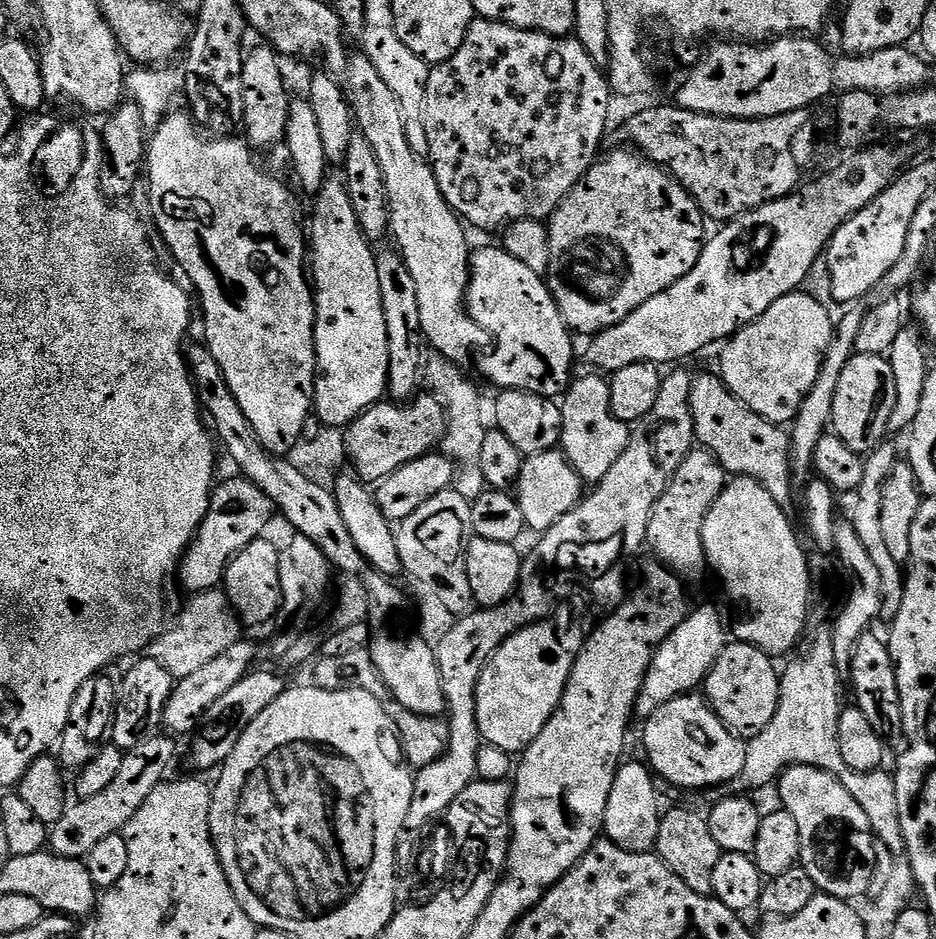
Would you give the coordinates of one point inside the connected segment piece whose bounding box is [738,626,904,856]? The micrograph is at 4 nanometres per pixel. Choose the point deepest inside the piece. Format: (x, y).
(804, 731)

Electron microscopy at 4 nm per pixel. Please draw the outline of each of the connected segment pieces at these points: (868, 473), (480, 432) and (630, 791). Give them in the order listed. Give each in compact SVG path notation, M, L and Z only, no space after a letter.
M886 440L865 459L863 482L856 492L858 504L854 508L854 518L852 518L852 525L859 536L859 540L866 547L866 550L869 551L870 558L874 561L874 566L878 567L882 579L882 594L885 600L883 609L889 612L895 611L899 607L904 597L904 581L906 579L905 569L903 572L898 562L899 557L886 544L881 524L881 504L884 484L897 469L895 466L899 452L901 455L901 448L899 450L891 440Z
M434 354L427 359L424 380L427 389L440 401L448 416L448 428L441 440L440 450L443 455L458 465L459 472L454 482L454 490L471 502L480 497L487 487L482 475L482 447L488 425L483 421L484 412L480 394L463 372L459 365L451 363L442 355Z
M621 763L610 790L610 798L606 802L603 835L607 839L631 852L650 852L657 847L662 807L660 808L660 800L656 797L655 783L657 781L647 763Z

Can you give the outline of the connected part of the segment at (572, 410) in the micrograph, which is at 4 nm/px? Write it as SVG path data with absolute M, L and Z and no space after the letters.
M603 375L584 376L573 379L567 392L562 397L564 421L562 422L562 434L559 447L574 466L574 470L585 482L599 482L610 474L610 468L622 458L622 454L628 449L629 425L623 424L612 412L610 406L610 383Z

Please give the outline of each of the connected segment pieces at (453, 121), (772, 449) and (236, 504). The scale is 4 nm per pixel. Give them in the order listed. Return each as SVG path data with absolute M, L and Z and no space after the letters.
M473 19L462 46L458 46L458 54L435 65L429 71L426 86L424 121L428 139L427 159L432 165L432 173L442 190L444 200L456 211L457 216L476 228L504 230L509 224L516 224L520 220L547 221L601 155L600 143L603 142L604 131L608 128L608 111L612 108L612 100L614 101L614 93L607 75L574 38L531 32L525 28L516 28L513 24L503 24L500 20Z
M716 374L693 379L691 406L697 441L716 457L725 473L758 481L780 505L787 505L794 477L789 433L751 412Z
M239 474L233 477L233 480L221 479L215 485L206 518L178 565L180 584L188 594L219 589L228 564L252 542L261 539L263 527L273 516L272 499L258 485Z

